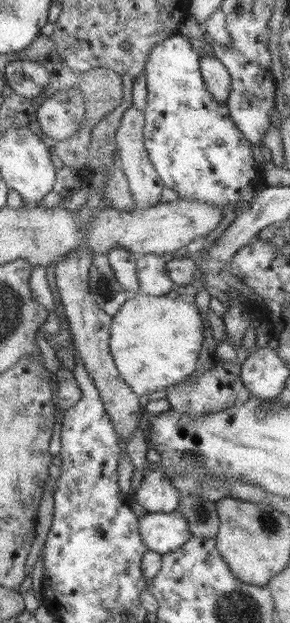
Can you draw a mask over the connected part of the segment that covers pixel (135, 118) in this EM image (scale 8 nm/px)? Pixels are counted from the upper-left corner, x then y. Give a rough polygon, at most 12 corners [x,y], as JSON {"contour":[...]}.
{"contour":[[125,110],[115,135],[135,209],[165,188],[144,145],[144,115]]}

